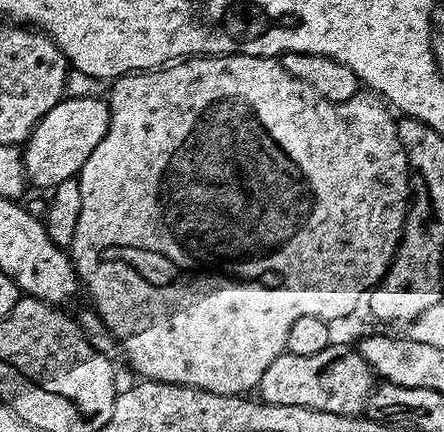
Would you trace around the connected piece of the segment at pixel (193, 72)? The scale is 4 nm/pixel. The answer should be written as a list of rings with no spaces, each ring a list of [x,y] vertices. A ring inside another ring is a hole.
[[[203,55],[173,61],[160,69],[121,75],[112,80],[107,92],[107,102],[110,109],[107,133],[103,137],[103,141],[99,141],[99,145],[95,145],[91,157],[87,157],[87,161],[81,166],[81,174],[76,176],[79,181],[79,193],[83,197],[83,209],[79,209],[79,225],[75,225],[71,258],[80,286],[89,294],[89,299],[93,302],[90,303],[92,310],[97,312],[97,316],[107,325],[111,334],[117,336],[123,355],[125,351],[126,361],[141,374],[138,376],[142,380],[154,379],[160,383],[195,387],[198,391],[210,391],[220,395],[245,395],[256,388],[263,373],[267,373],[267,365],[271,365],[271,361],[275,361],[275,357],[286,354],[287,333],[297,318],[319,317],[326,321],[345,319],[360,303],[362,306],[367,292],[381,282],[385,270],[389,267],[389,262],[397,251],[401,231],[405,228],[405,215],[409,211],[411,202],[411,176],[409,158],[405,156],[405,150],[399,141],[397,119],[394,112],[376,94],[359,93],[347,101],[338,103],[327,101],[327,97],[319,97],[319,93],[315,93],[315,89],[311,89],[311,85],[303,85],[303,81],[291,77],[291,73],[287,73],[287,69],[283,69],[283,65],[276,58],[263,55]]]

